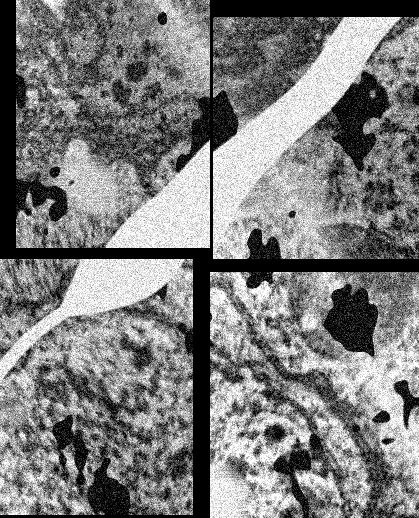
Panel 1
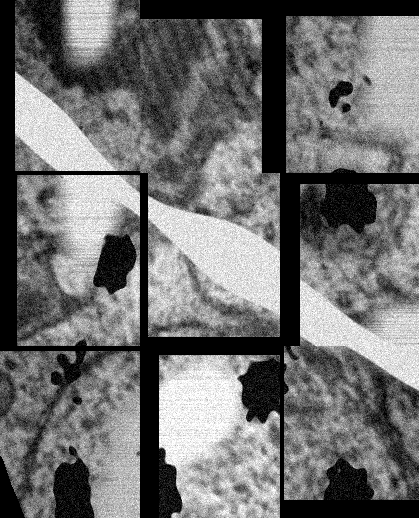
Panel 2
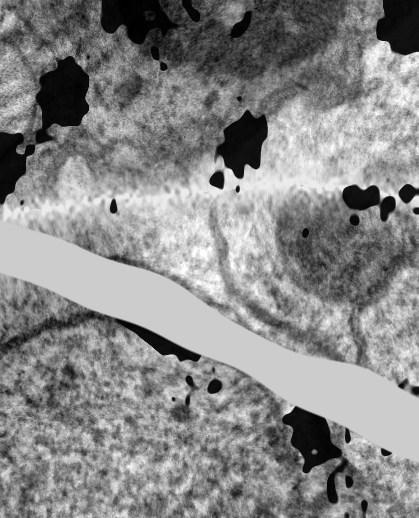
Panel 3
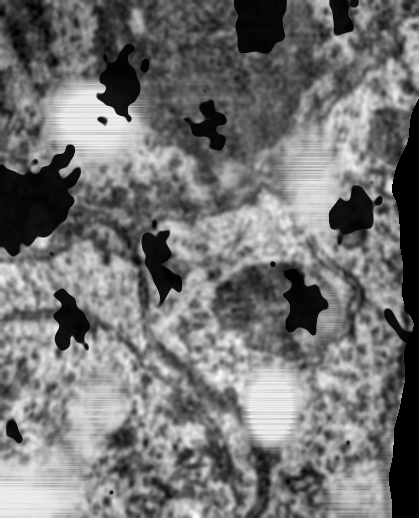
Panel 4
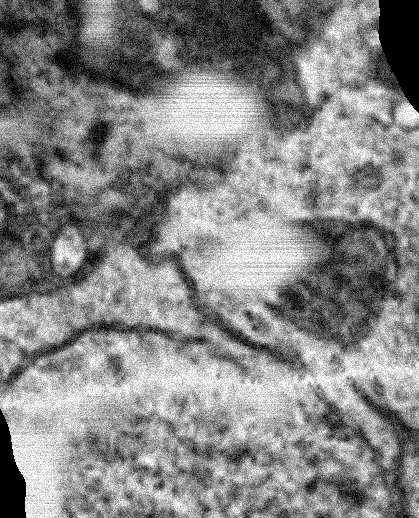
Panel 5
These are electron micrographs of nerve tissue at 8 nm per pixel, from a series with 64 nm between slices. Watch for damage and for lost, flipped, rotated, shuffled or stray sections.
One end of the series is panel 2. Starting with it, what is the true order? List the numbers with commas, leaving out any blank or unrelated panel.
2, 4, 3, 5, 1

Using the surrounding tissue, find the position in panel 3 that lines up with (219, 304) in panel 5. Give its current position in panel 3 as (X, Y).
(248, 277)

